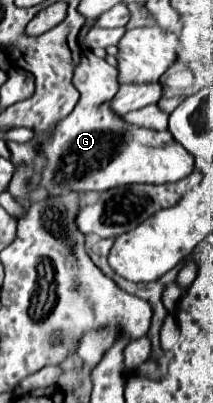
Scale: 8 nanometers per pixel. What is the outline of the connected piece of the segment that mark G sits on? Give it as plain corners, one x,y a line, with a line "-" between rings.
85,53
75,67
73,75
73,85
81,93
75,109
71,111
69,117
65,117
53,131
53,137
49,143
41,145
41,155
47,157
47,165
41,173
39,185
49,191
49,195
61,195
67,193
69,189
77,191
105,191
121,185
131,185
131,183
167,183
167,181
179,181
187,177
195,169
195,159
191,157
181,143
173,141
173,135
169,131
149,131
133,125
125,125
119,115
115,115
109,107
113,95
117,93
117,69
111,67
105,59

